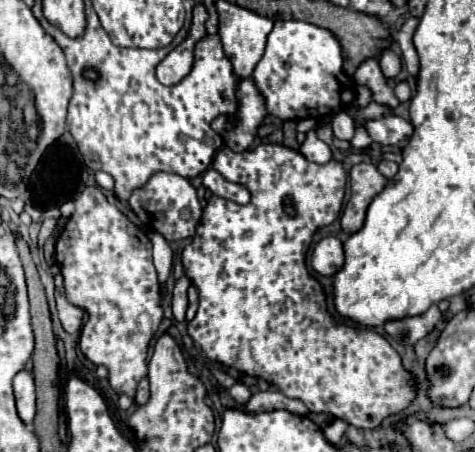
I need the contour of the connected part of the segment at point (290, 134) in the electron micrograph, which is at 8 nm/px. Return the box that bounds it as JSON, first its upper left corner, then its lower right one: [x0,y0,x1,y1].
[282,120,298,150]

